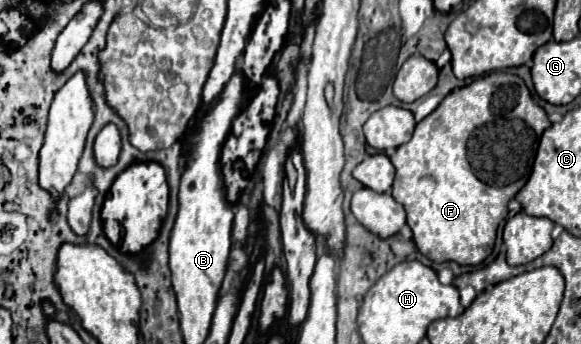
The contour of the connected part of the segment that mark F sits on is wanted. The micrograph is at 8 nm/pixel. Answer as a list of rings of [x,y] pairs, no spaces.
[[[491,72],[447,94],[439,108],[415,126],[413,138],[391,154],[391,164],[395,166],[391,196],[405,208],[407,224],[419,252],[437,264],[481,264],[493,250],[495,234],[507,216],[509,200],[523,188],[531,174],[539,138],[549,126],[545,110],[535,104],[525,82],[515,74]]]

